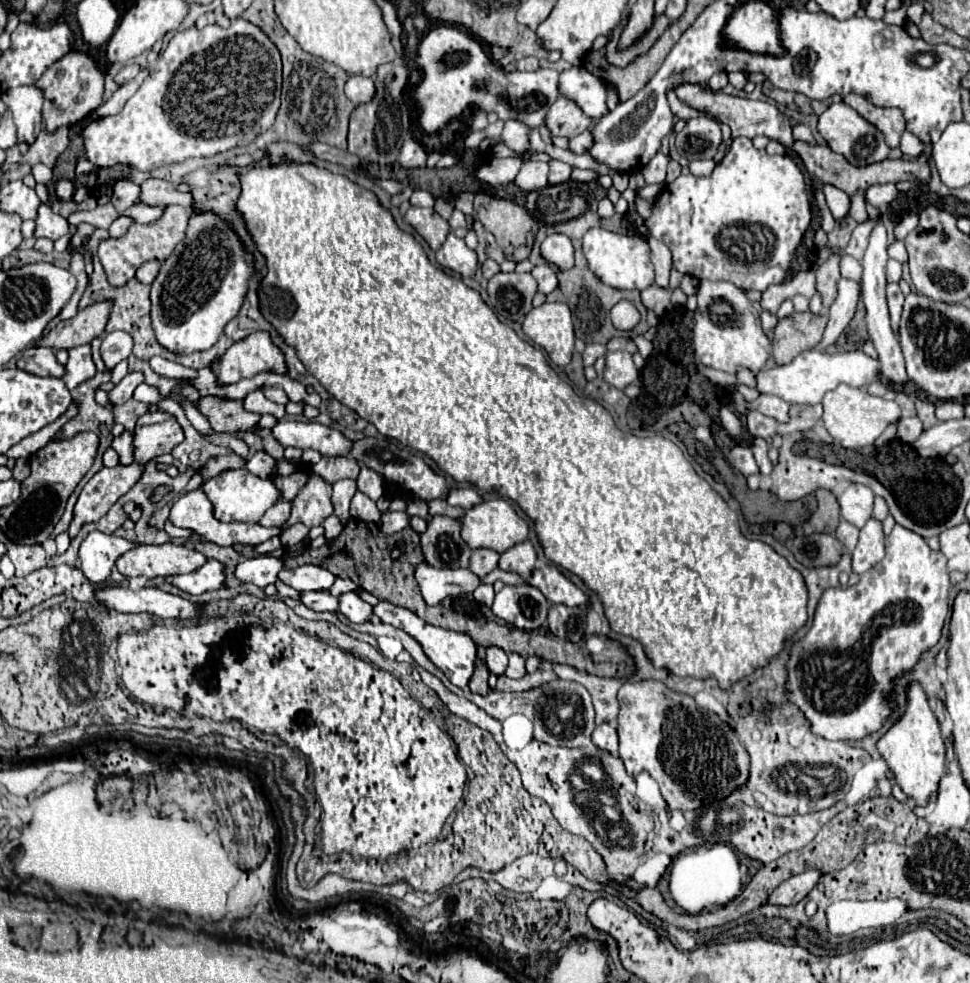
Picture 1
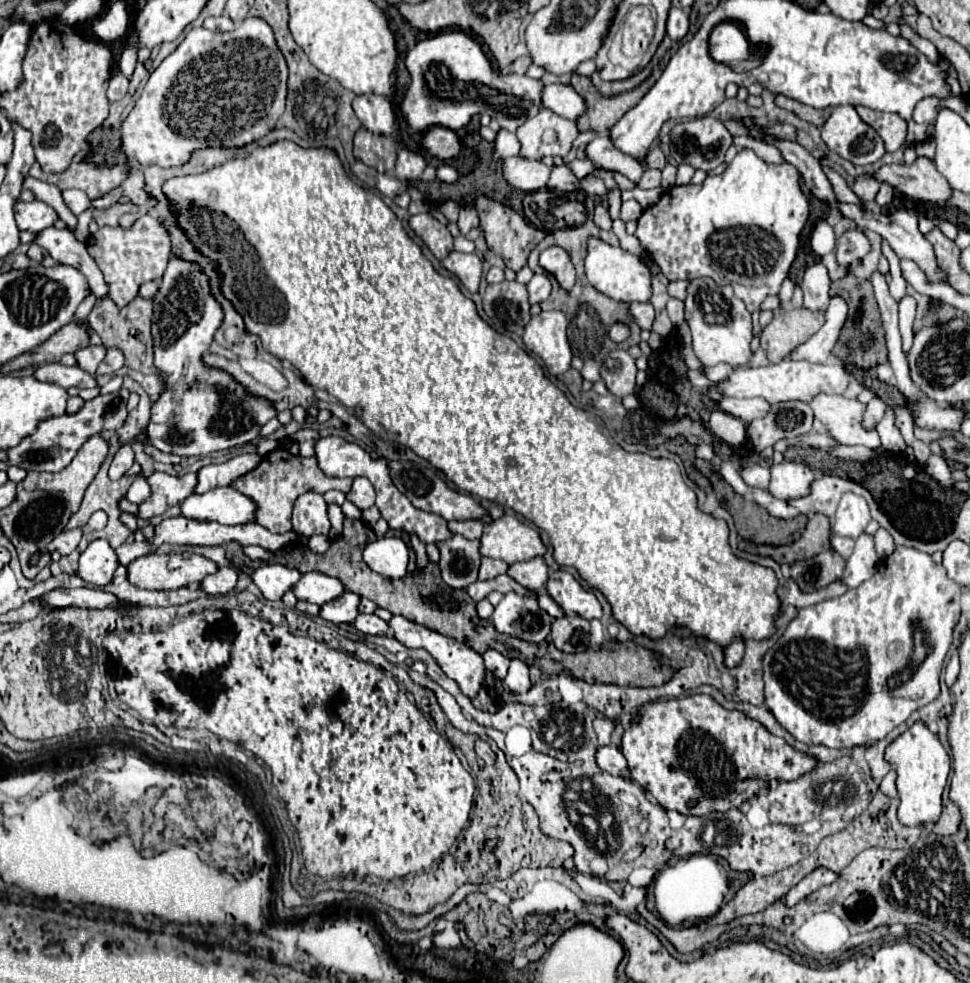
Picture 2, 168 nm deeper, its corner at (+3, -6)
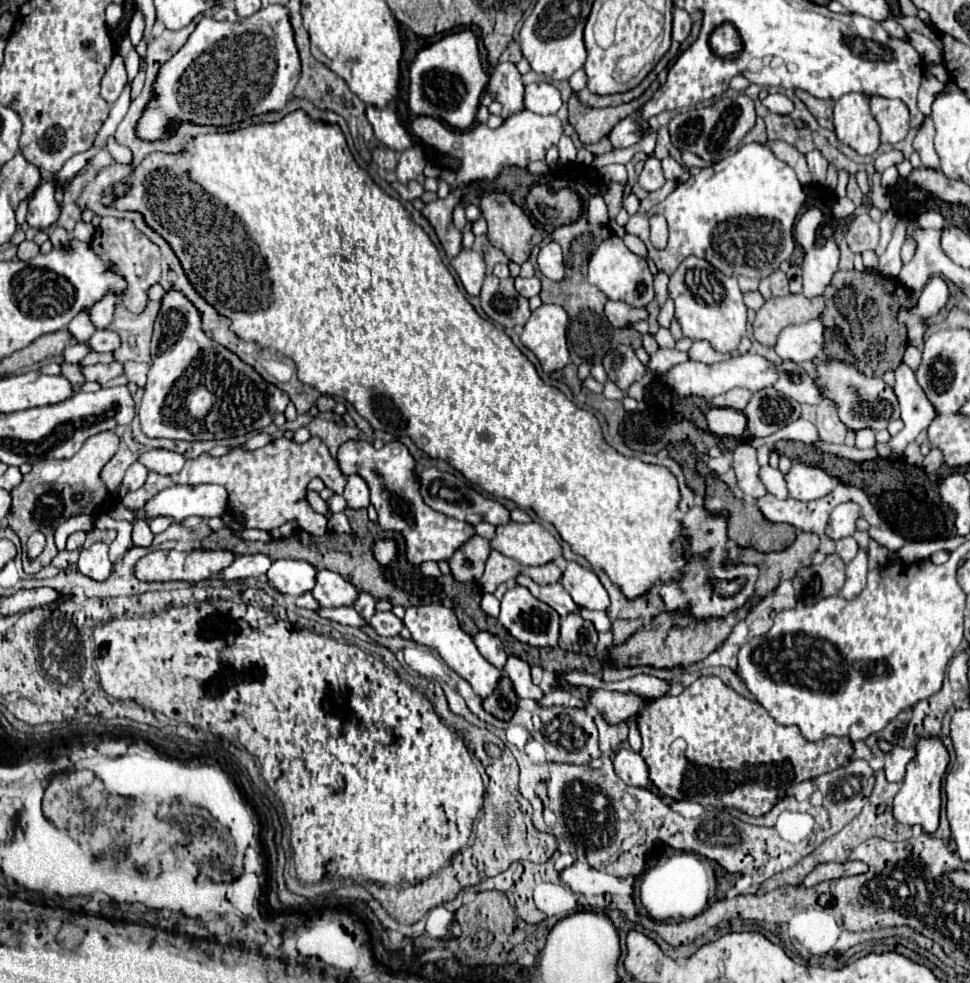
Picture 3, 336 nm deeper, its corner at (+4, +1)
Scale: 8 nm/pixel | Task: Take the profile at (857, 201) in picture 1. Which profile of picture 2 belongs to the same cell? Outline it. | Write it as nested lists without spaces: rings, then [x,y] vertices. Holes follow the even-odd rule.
[[[870,173],[870,175],[860,175],[860,177],[856,179],[854,193],[856,193],[862,201],[874,201],[880,185],[882,185],[882,183],[876,179],[874,173]]]

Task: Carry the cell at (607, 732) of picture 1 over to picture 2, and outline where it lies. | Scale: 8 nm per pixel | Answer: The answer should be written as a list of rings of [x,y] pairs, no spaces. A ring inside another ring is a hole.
[[[614,745],[600,747],[598,753],[596,753],[596,761],[598,761],[598,767],[604,769],[606,773],[610,773],[610,775],[616,775],[616,777],[624,777],[626,775],[626,773],[622,773],[624,769],[628,769],[626,757]]]

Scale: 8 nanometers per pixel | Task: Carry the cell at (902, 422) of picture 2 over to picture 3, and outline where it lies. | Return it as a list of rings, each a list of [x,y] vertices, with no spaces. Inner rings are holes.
[[[829,360],[827,366],[819,366],[817,384],[825,390],[825,396],[835,400],[839,418],[841,418],[841,422],[845,422],[847,428],[881,430],[881,428],[887,428],[887,424],[891,420],[899,418],[899,402],[897,402],[893,388],[887,386],[881,378],[867,376],[851,364],[845,364],[839,360]]]

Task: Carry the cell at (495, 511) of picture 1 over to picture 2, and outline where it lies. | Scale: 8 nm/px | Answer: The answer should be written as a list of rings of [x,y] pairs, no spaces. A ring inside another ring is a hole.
[[[504,515],[502,519],[486,523],[480,543],[480,553],[484,557],[502,559],[508,565],[542,557],[546,553],[540,533],[514,515]]]

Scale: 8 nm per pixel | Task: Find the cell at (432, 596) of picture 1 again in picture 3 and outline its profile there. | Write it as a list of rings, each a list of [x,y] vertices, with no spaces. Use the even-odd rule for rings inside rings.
[[[519,574],[515,580],[517,580],[519,586],[525,586],[535,598],[539,598],[541,602],[555,608],[559,612],[559,616],[567,616],[571,612],[577,612],[577,604],[571,600],[571,596],[565,592],[565,588],[561,584],[541,586],[541,584],[533,582],[531,578],[527,578],[523,574]]]

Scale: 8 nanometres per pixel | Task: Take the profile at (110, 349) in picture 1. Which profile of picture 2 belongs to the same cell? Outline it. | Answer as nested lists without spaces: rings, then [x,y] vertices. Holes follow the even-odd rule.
[[[108,349],[106,359],[100,363],[100,367],[98,367],[96,375],[114,373],[114,371],[122,369],[122,365],[124,365],[124,355],[122,355],[122,351],[118,351],[118,349]]]

